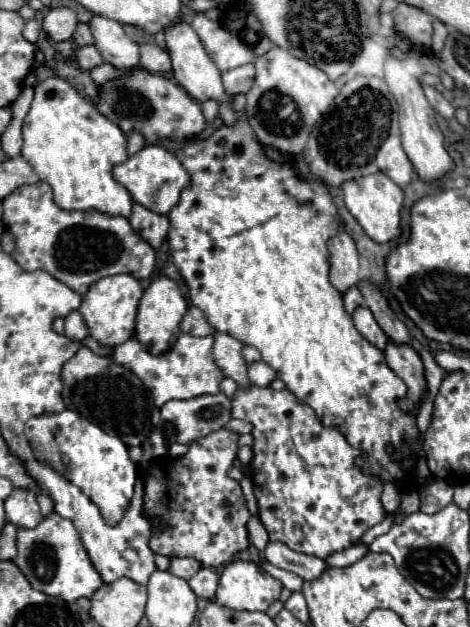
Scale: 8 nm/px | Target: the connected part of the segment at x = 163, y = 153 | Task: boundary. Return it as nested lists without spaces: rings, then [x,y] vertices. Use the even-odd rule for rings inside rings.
[[[155,144],[145,146],[137,154],[129,156],[123,164],[117,164],[113,168],[113,176],[119,184],[123,184],[129,190],[133,202],[143,204],[145,208],[151,208],[151,212],[159,212],[159,214],[167,214],[179,202],[181,190],[189,186],[189,174],[179,164],[175,154]]]

